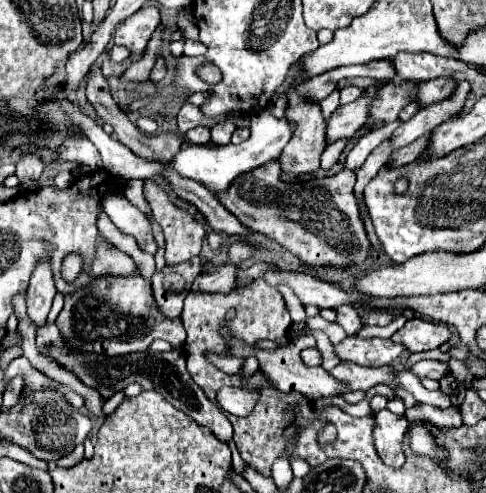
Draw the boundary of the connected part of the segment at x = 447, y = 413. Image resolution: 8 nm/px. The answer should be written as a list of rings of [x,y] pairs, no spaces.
[[[420,404],[418,408],[410,408],[410,410],[406,410],[406,418],[408,418],[408,420],[422,420],[422,418],[428,418],[430,422],[436,422],[436,424],[462,426],[460,412],[458,412],[454,406],[442,410],[442,408],[436,408],[436,406]]]

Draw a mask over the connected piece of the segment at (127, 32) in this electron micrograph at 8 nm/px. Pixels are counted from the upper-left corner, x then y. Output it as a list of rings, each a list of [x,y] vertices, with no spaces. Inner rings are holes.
[[[154,6],[140,8],[136,14],[126,18],[114,32],[114,44],[130,48],[130,52],[142,54],[154,28],[160,24],[160,12]]]

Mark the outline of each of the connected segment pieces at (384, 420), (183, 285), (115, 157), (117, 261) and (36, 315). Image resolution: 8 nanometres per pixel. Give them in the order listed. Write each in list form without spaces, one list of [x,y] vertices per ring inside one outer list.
[[[376,414],[376,428],[372,432],[374,448],[384,464],[400,468],[406,460],[402,450],[402,438],[406,430],[406,418],[394,414]]]
[[[194,256],[192,260],[176,266],[164,266],[164,270],[152,274],[152,290],[156,296],[156,284],[158,292],[170,300],[180,300],[186,296],[182,290],[190,290],[194,278],[202,272],[202,260]]]
[[[56,96],[56,102],[66,110],[68,116],[74,118],[76,124],[80,124],[88,136],[90,142],[94,142],[94,146],[98,148],[102,160],[104,160],[104,170],[110,176],[122,176],[122,178],[152,178],[152,176],[160,176],[162,170],[166,170],[164,164],[160,162],[150,162],[150,160],[142,160],[138,156],[134,156],[124,144],[120,144],[118,140],[114,140],[110,134],[106,134],[100,126],[94,124],[92,118],[88,118],[86,114],[80,112],[78,106],[74,106],[72,102],[68,102],[62,96]]]
[[[98,238],[96,253],[92,266],[94,276],[100,274],[112,274],[112,276],[128,276],[134,270],[134,260],[116,248],[112,248],[104,238]]]
[[[40,260],[32,272],[28,292],[26,292],[28,316],[34,326],[46,324],[46,316],[50,312],[54,296],[56,296],[56,286],[54,286],[52,264],[48,260]]]

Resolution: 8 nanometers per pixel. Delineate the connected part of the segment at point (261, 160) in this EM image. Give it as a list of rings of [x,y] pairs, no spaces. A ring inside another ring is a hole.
[[[264,110],[256,116],[250,116],[250,130],[252,130],[250,138],[238,146],[232,146],[232,144],[226,144],[226,146],[206,146],[206,144],[184,146],[172,160],[172,168],[180,176],[186,176],[186,178],[192,178],[192,180],[204,184],[210,192],[220,192],[220,190],[228,188],[228,184],[232,184],[232,180],[236,176],[252,170],[252,168],[258,168],[272,158],[278,158],[282,148],[288,144],[290,136],[294,132],[294,124],[286,116],[276,118],[268,110]]]

